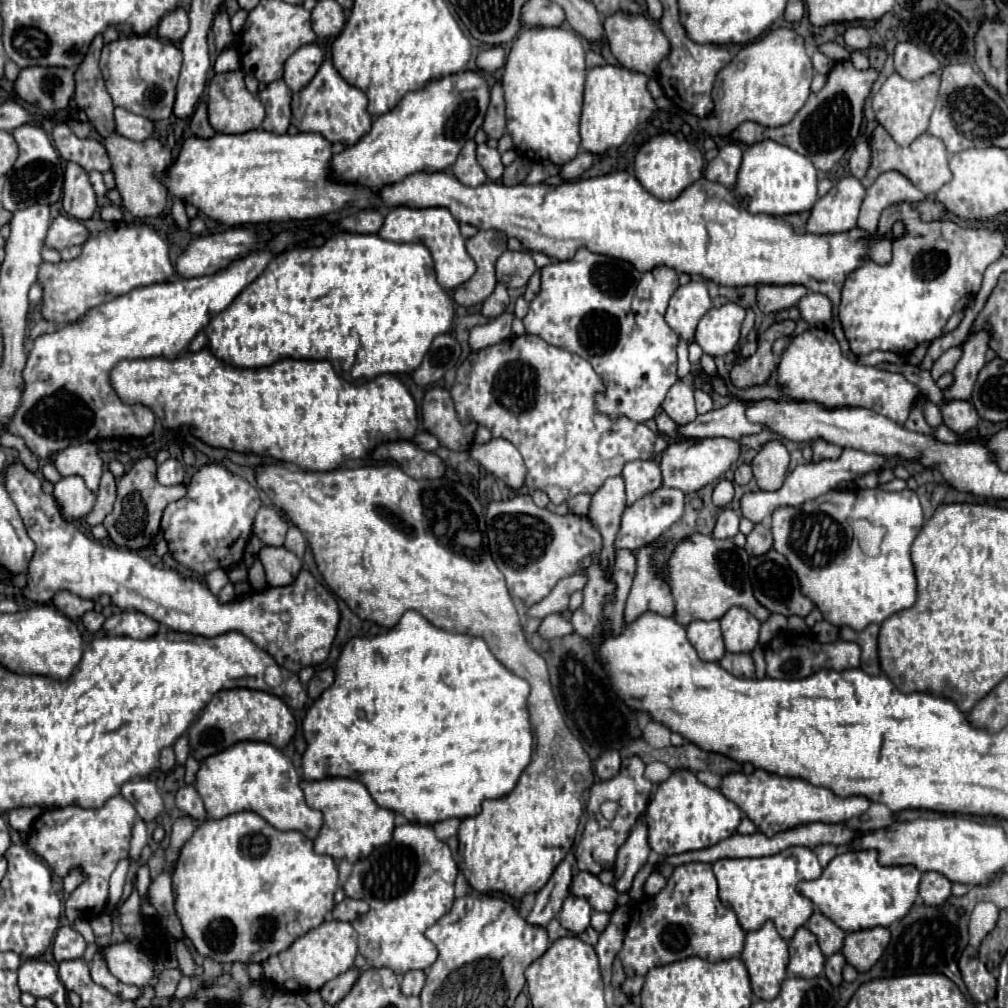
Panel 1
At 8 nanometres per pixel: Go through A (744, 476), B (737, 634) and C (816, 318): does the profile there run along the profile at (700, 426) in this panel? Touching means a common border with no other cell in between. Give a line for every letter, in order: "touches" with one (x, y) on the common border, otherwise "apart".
A: apart
B: apart
C: apart

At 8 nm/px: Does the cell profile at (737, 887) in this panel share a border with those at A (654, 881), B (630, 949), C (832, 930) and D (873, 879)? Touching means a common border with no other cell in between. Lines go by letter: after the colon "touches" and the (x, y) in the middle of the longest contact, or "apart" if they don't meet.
A: apart
B: touches (725, 902)
C: touches (809, 918)
D: touches (803, 894)

